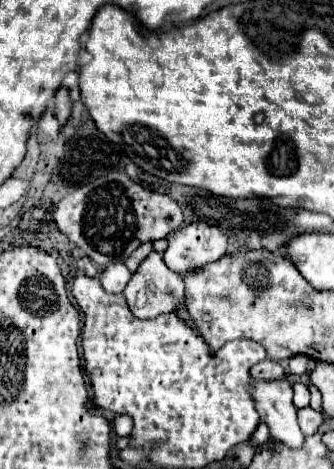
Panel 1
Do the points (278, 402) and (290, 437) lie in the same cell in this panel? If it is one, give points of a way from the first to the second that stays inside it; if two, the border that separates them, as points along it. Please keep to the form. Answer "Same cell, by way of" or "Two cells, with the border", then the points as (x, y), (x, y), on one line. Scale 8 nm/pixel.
Same cell, by way of (291, 432)

